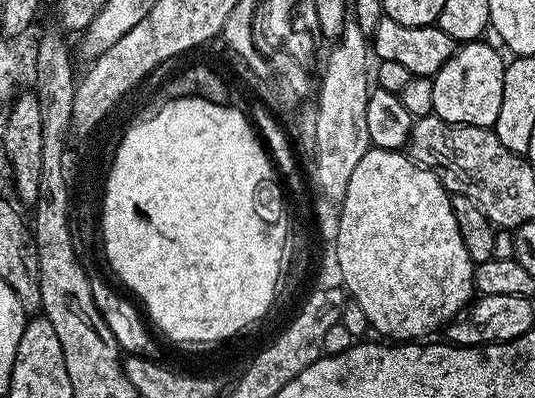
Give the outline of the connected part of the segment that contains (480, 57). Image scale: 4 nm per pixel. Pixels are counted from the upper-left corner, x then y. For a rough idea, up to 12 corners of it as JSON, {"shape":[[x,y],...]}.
{"shape":[[487,40],[461,44],[436,72],[435,112],[492,129],[505,58]]}

